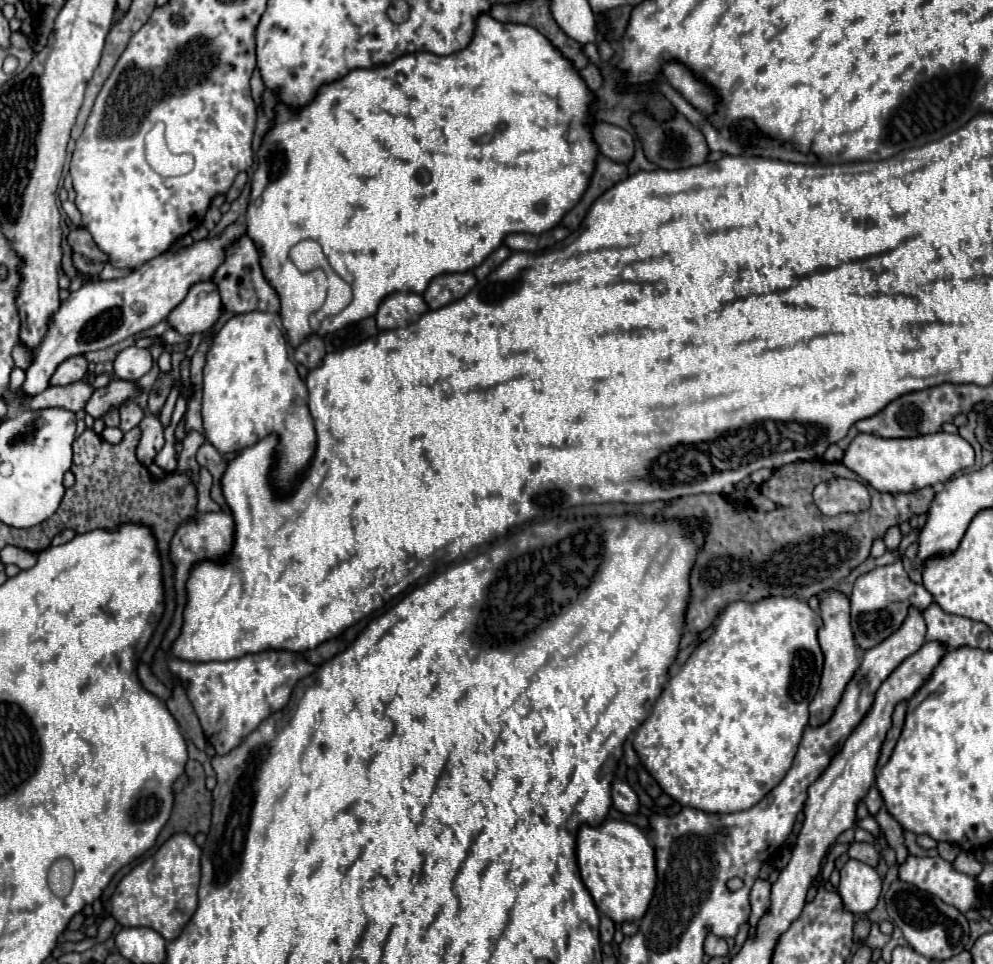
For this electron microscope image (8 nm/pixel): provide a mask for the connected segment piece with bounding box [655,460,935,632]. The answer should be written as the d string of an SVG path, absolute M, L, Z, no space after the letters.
M793 462L777 468L773 476L763 482L763 496L773 500L777 504L777 510L767 514L757 514L755 518L741 518L741 508L735 508L731 502L727 502L719 494L697 494L697 496L685 496L661 510L655 520L665 518L687 518L687 516L699 516L707 520L707 542L703 550L697 556L697 564L691 574L691 602L687 608L687 628L691 632L703 632L709 628L717 616L735 600L745 602L757 602L767 596L791 596L799 600L809 600L811 596L817 596L827 590L835 590L837 584L849 576L853 568L857 568L861 562L867 560L869 550L877 538L883 538L885 532L901 522L909 522L911 516L927 514L935 490L923 488L909 494L883 494L869 486L871 492L871 506L865 512L859 514L839 514L839 516L825 516L819 512L819 508L813 502L813 488L817 486L817 478L831 478L831 476L847 476L857 478L855 472L851 472L843 462Z

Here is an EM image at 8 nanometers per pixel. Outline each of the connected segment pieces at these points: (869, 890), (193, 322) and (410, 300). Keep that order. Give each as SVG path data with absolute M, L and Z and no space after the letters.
M849 860L841 868L841 882L839 882L837 892L847 912L867 914L879 902L881 878L871 866L859 860Z
M197 282L191 286L187 298L167 316L169 326L179 334L195 334L209 330L221 314L221 298L213 282Z
M395 292L381 302L375 318L377 318L379 330L389 330L389 328L399 328L399 326L409 326L427 310L429 308L419 294Z

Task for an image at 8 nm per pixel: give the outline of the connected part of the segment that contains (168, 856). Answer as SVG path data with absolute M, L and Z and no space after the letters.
M173 834L155 854L137 864L111 896L111 916L125 928L145 926L159 932L167 942L177 938L197 908L201 848L185 834Z

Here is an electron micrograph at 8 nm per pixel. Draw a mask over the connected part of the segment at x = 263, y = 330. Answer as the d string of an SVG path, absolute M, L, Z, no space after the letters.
M247 312L229 318L215 334L203 368L203 428L209 442L233 458L239 450L257 444L271 432L285 432L291 424L293 434L279 434L277 468L271 472L273 484L287 492L297 474L303 472L315 452L315 428L307 408L307 386L299 378L289 358L283 330L275 326L269 312Z

